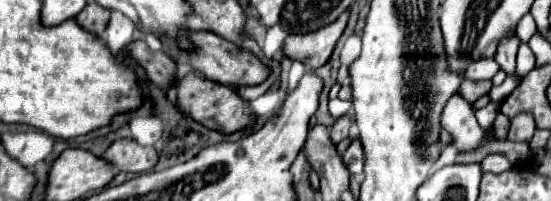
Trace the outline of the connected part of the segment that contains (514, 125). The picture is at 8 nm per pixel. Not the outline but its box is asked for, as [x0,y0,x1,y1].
[507,113,535,141]

